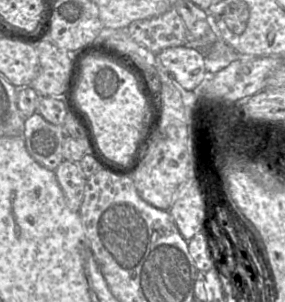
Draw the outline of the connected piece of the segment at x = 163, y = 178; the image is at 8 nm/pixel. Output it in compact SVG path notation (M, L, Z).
M104 27L95 41L106 42L129 55L144 72L150 86L158 92L161 121L148 151L132 178L139 196L160 210L170 209L174 194L188 178L198 173L194 120L201 99L197 93L185 90L158 61L156 54L131 39L124 29Z

